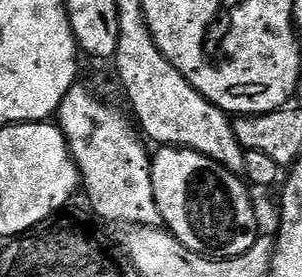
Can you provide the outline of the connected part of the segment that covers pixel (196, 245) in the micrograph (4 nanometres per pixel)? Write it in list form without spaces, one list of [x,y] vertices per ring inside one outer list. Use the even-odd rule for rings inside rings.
[[[161,145],[156,150],[151,159],[151,181],[161,223],[167,230],[184,247],[200,255],[226,259],[247,253],[259,238],[259,231],[246,180],[211,157],[186,147]]]

